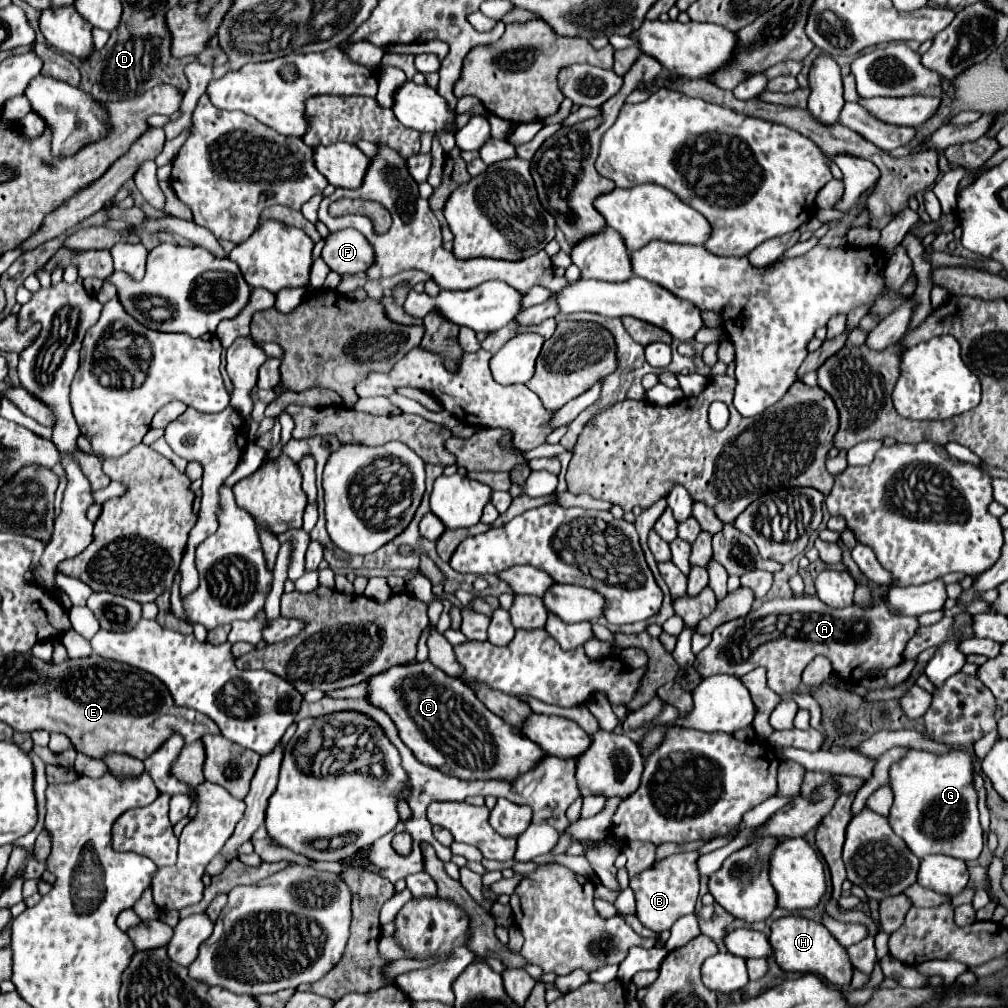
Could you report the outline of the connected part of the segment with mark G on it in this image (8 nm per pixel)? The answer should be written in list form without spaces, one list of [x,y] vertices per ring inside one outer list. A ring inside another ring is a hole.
[[[951,748],[945,756],[911,750],[889,770],[889,784],[895,794],[889,824],[917,856],[945,854],[959,860],[977,860],[983,848],[983,828],[979,824],[977,794],[973,790],[973,758]]]

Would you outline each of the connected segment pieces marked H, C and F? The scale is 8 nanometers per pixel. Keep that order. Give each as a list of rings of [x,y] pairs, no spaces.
[[[783,916],[771,924],[769,942],[775,948],[775,960],[785,972],[803,972],[817,974],[829,984],[845,986],[851,982],[851,962],[847,950],[831,936],[831,932],[815,920],[803,916]]]
[[[417,662],[417,664],[393,666],[393,668],[377,674],[377,676],[373,676],[373,678],[369,680],[369,700],[371,700],[375,706],[381,706],[381,708],[393,718],[393,722],[395,722],[397,728],[399,728],[401,740],[413,750],[413,754],[417,756],[417,760],[421,760],[423,764],[429,764],[429,766],[433,766],[433,768],[441,768],[441,772],[449,772],[449,774],[453,774],[453,776],[457,776],[457,778],[461,778],[461,780],[507,780],[507,782],[511,782],[511,780],[519,778],[521,774],[533,770],[533,768],[547,756],[547,754],[541,750],[541,746],[537,746],[533,740],[529,740],[523,732],[515,730],[511,724],[507,724],[505,720],[501,720],[499,716],[495,716],[491,710],[487,710],[485,704],[475,696],[475,692],[473,692],[467,684],[463,684],[459,678],[447,676],[443,670],[439,670],[439,668],[433,666],[431,662]]]
[[[351,228],[329,234],[321,258],[327,262],[331,270],[335,270],[341,276],[365,274],[375,262],[373,246],[365,240],[361,232]]]

